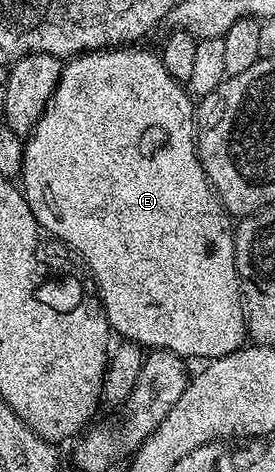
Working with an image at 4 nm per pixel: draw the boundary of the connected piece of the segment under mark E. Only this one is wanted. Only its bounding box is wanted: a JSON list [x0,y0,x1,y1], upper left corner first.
[19,46,247,362]

